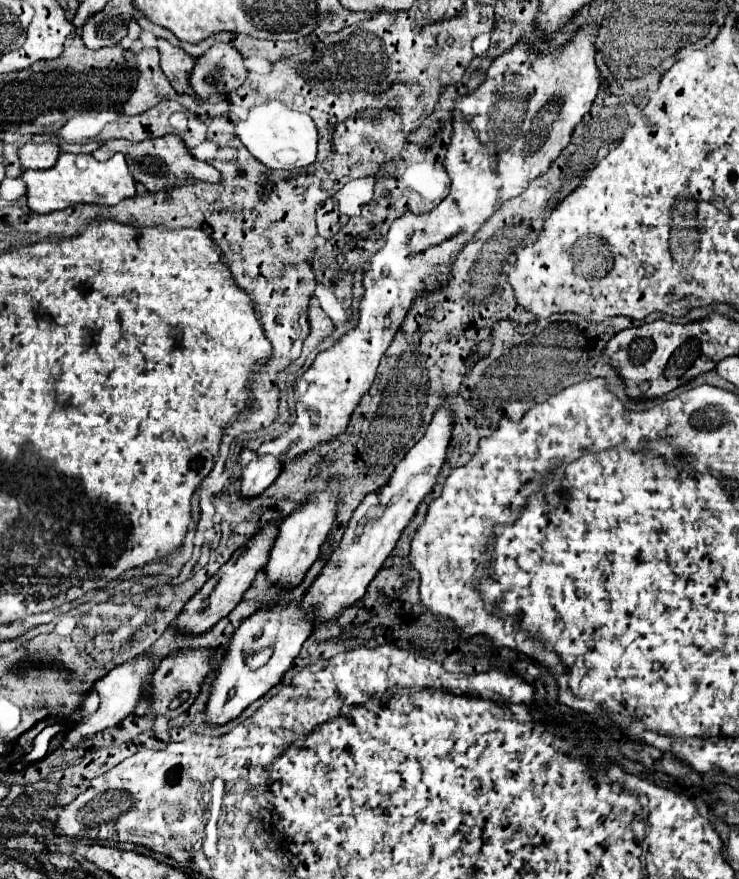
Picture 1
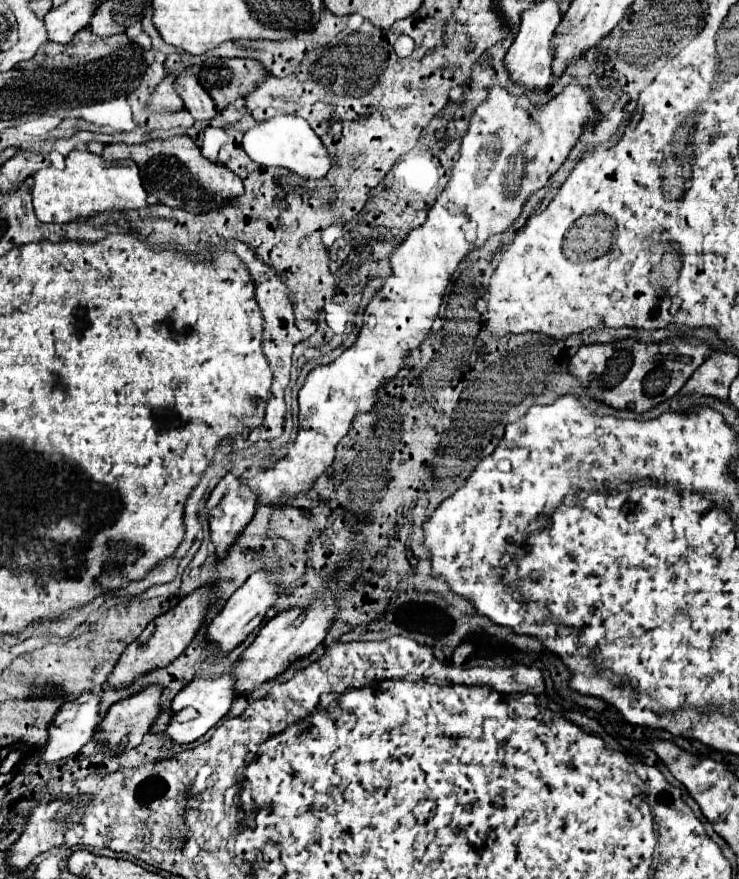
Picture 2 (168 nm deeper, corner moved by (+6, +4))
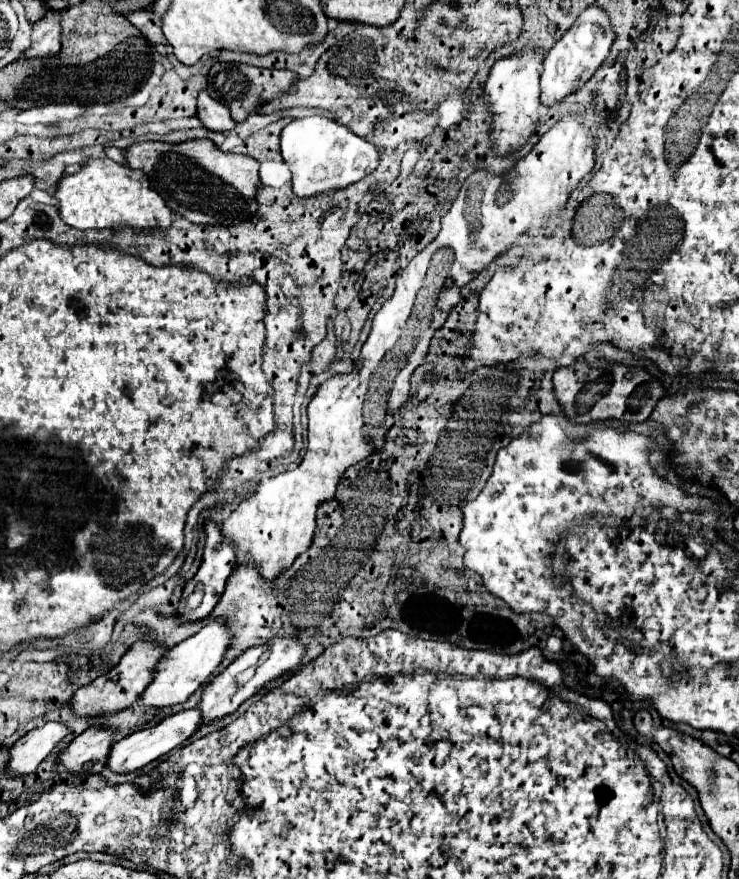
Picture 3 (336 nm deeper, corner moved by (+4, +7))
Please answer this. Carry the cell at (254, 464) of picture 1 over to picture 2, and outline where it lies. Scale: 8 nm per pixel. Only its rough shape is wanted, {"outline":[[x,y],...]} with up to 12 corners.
{"outline":[[228,472],[206,502],[218,558],[256,512],[256,496]]}

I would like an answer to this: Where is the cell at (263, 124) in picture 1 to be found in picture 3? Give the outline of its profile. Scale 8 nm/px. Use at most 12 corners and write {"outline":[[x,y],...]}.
{"outline":[[328,117],[280,135],[300,199],[370,175],[378,147]]}

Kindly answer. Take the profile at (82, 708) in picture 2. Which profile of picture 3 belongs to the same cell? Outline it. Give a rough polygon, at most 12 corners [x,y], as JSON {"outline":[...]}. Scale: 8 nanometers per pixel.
{"outline":[[42,723],[10,749],[6,773],[34,773],[66,735],[64,723]]}

